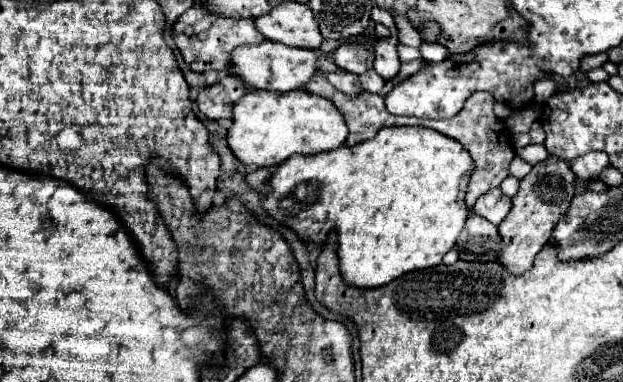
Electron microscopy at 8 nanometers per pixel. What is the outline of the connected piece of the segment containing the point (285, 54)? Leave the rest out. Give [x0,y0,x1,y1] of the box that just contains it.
[230,40,322,92]

